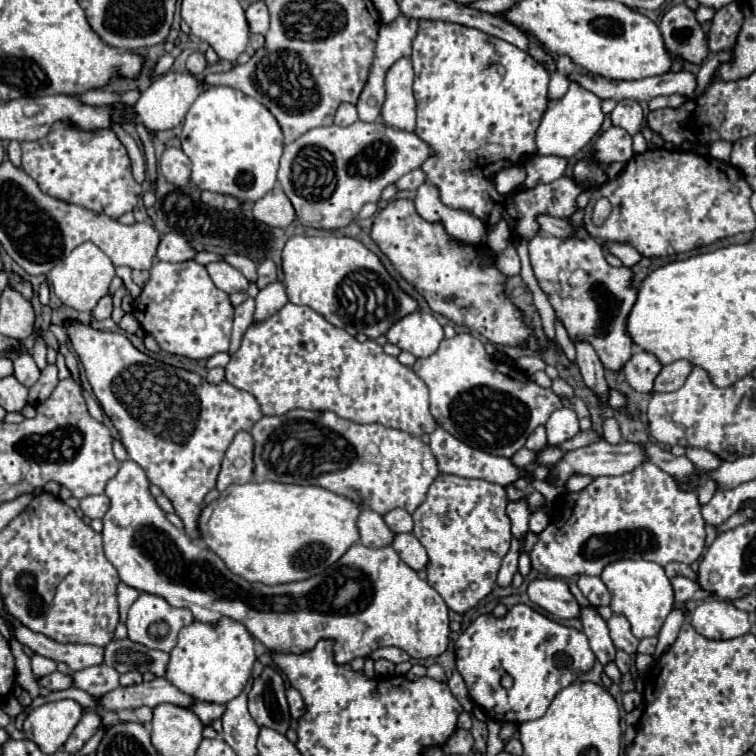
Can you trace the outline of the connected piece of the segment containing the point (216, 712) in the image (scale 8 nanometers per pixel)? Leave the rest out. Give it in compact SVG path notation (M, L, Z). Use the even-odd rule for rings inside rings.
M195 703L191 707L191 711L195 711L199 715L199 719L205 723L205 725L211 725L213 719L219 719L225 711L225 705L215 705L215 703Z

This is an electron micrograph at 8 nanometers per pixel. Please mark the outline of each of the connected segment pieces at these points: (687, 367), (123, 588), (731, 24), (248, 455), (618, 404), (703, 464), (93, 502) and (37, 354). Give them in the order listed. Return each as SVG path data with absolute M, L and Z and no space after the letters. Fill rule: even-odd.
M685 359L673 361L673 363L665 365L665 367L659 371L659 375L657 375L655 383L653 383L653 391L651 391L651 393L677 391L677 389L681 387L681 383L685 383L685 379L687 379L687 375L691 373L691 369L693 369L693 365L691 365L689 361L685 361Z
M119 583L117 585L117 601L119 601L119 613L121 613L121 621L127 619L127 611L131 607L131 603L139 597L139 591L125 585L125 583Z
M729 3L729 5L721 7L711 21L711 31L709 31L711 51L717 53L723 49L731 49L737 41L741 23L743 23L743 15L741 15L741 9L737 7L737 3Z
M237 433L229 445L221 473L217 477L217 489L225 491L233 483L249 483L253 477L253 439L249 433Z
M609 389L609 395L607 395L607 405L609 405L609 407L613 407L613 409L623 409L625 403L627 403L627 397L625 397L621 391Z
M687 449L687 453L685 453L699 469L703 469L703 471L711 471L711 469L717 469L719 467L719 463L721 463L721 459L717 457L717 455L713 455L711 451L707 451L707 449Z
M105 495L83 497L79 507L85 513L85 517L89 517L89 519L101 519L105 515L105 511L109 509L109 497L105 497Z
M37 337L37 339L35 339L35 345L33 345L33 349L31 349L31 355L33 355L37 367L39 367L39 369L45 369L45 365L47 365L47 361L45 361L47 345L45 345L43 337Z

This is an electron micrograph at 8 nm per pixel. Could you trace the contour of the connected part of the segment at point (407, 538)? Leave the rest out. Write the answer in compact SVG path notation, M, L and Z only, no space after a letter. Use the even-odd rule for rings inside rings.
M399 533L393 539L393 549L399 553L399 557L415 571L425 569L427 565L427 551L419 543L419 539L413 533Z

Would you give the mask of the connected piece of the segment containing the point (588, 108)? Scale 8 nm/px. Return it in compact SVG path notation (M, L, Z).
M571 81L571 87L565 93L565 97L561 101L553 101L543 113L543 119L535 133L537 155L555 155L569 159L577 151L581 151L593 139L595 133L599 133L601 123L603 123L601 99L591 91L583 89L577 81Z

